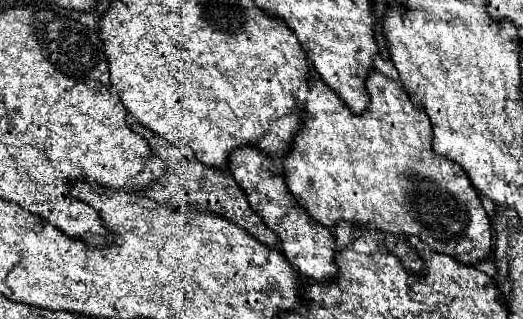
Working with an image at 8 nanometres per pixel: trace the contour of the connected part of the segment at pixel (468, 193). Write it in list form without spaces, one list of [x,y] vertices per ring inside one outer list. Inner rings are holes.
[[[376,69],[370,71],[366,89],[370,93],[368,111],[364,115],[352,115],[326,83],[322,83],[318,77],[312,77],[310,91],[306,95],[304,123],[290,153],[284,157],[286,185],[296,197],[298,205],[302,205],[314,221],[330,227],[332,231],[340,221],[380,229],[386,235],[386,251],[400,257],[402,265],[414,275],[422,275],[424,261],[410,245],[408,237],[418,237],[436,253],[450,255],[464,265],[490,261],[494,255],[492,223],[464,169],[454,161],[436,157],[432,153],[432,125],[426,113],[412,105],[410,97],[396,81],[384,77]]]

